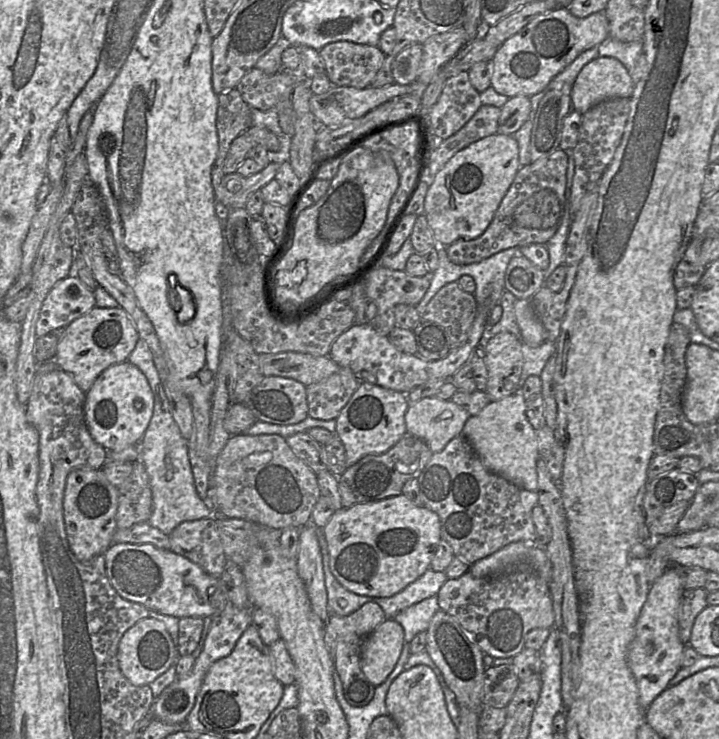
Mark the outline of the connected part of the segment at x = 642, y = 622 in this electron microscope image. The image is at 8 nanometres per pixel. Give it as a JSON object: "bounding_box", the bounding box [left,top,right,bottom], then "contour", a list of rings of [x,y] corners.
{"bounding_box":[628,567,686,710],"contour":[[[668,567],[651,585],[636,622],[635,635],[628,651],[628,666],[638,687],[639,703],[645,710],[668,688],[671,679],[682,668],[682,655],[686,645],[679,637],[678,610],[684,591],[678,574]]]}

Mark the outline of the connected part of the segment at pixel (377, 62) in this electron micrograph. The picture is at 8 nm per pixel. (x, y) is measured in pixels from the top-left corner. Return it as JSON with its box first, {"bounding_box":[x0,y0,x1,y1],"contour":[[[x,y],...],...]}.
{"bounding_box":[319,41,385,89],"contour":[[[349,41],[330,43],[319,54],[334,86],[357,89],[370,86],[385,59],[378,46]]]}

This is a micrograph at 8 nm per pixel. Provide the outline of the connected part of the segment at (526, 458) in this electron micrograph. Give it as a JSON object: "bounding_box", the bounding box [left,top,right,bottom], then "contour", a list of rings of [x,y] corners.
{"bounding_box":[462,388,538,492],"contour":[[[522,388],[511,396],[491,401],[478,414],[471,415],[463,427],[462,435],[470,442],[486,469],[522,489],[538,492],[538,441],[526,416]]]}

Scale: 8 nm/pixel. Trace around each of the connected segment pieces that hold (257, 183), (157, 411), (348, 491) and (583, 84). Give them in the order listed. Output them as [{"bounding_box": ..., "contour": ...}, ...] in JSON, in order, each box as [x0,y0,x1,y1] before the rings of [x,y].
[{"bounding_box":[214,154,287,208],"contour":[[[273,154],[272,161],[254,175],[243,176],[238,172],[225,175],[214,190],[216,200],[228,208],[245,208],[251,194],[275,179],[283,160],[287,160],[283,154]]]},{"bounding_box":[127,339,219,535],"contour":[[[138,339],[127,361],[142,371],[154,396],[152,417],[139,442],[139,459],[146,468],[152,491],[153,508],[147,522],[169,535],[182,522],[208,517],[219,518],[219,515],[213,515],[212,510],[196,491],[188,456],[188,440],[181,435],[180,429],[173,419],[165,389],[153,362],[152,353],[142,339]]]},{"bounding_box":[338,432,433,508],"contour":[[[406,432],[389,450],[382,454],[369,454],[338,477],[339,492],[343,508],[355,504],[382,500],[402,494],[404,484],[411,479],[418,479],[433,452],[421,439]]]},{"bounding_box":[571,57,634,114],"contour":[[[598,57],[578,74],[571,93],[572,109],[584,114],[607,99],[630,98],[634,83],[624,65],[612,57]]]}]

